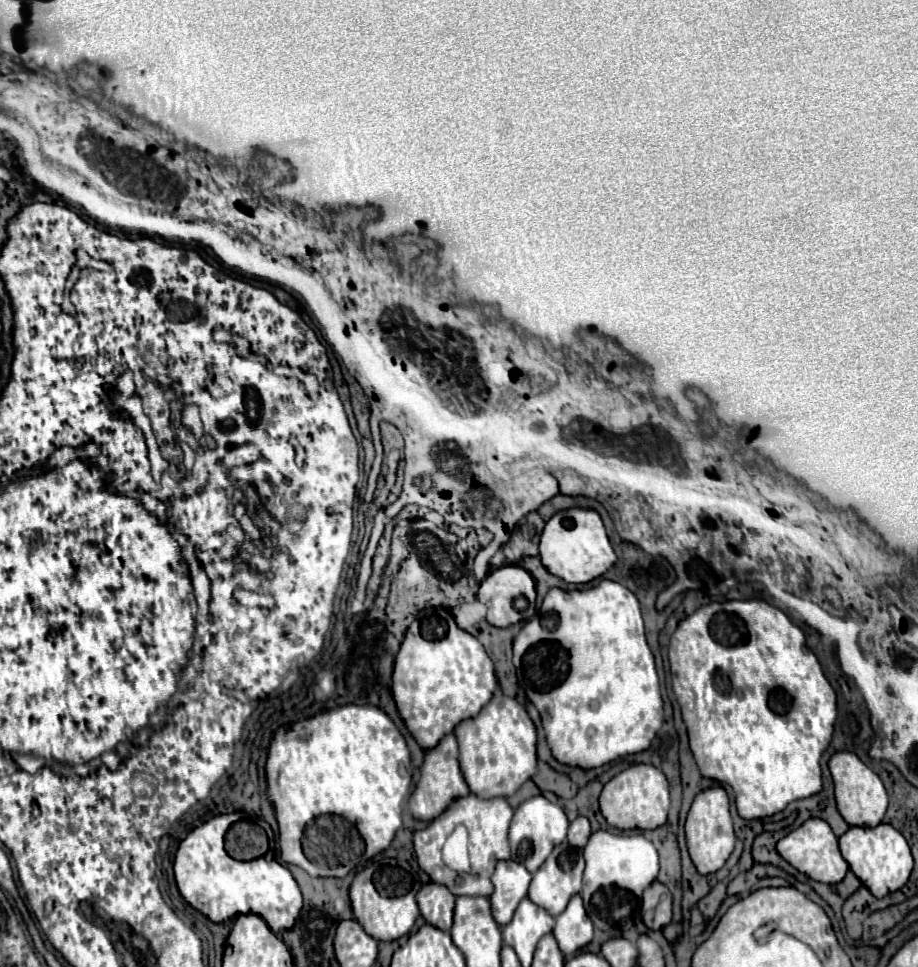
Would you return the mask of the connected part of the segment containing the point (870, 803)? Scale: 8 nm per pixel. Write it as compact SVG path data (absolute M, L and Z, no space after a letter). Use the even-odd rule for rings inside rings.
M838 751L830 757L828 769L834 779L834 793L836 793L836 805L840 815L848 825L858 825L858 827L876 827L886 809L888 809L888 793L880 781L880 777L868 769L856 753L850 751Z

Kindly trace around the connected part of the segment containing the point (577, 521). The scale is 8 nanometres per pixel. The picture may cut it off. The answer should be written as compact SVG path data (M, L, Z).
M572 507L558 511L546 521L540 535L540 559L552 575L580 585L604 575L616 563L616 553L608 541L602 517L594 509Z

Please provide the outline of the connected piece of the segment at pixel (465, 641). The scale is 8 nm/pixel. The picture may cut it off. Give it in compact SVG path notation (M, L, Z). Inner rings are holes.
M422 611L406 629L394 659L392 695L404 725L422 749L432 749L462 719L476 717L496 689L494 665L482 643L460 629L450 611Z

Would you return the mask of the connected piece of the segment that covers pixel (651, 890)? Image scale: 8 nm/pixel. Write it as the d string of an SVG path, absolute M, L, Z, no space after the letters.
M654 881L646 891L642 899L642 921L648 929L662 929L672 919L672 895L670 891L660 883Z

